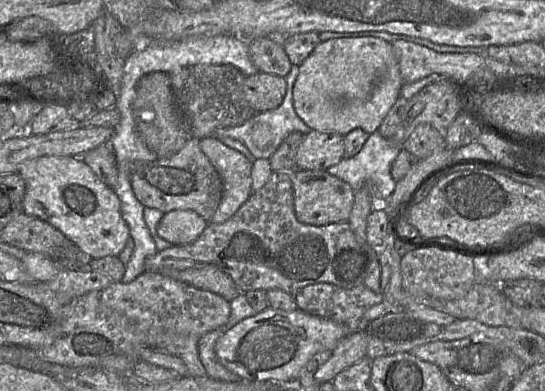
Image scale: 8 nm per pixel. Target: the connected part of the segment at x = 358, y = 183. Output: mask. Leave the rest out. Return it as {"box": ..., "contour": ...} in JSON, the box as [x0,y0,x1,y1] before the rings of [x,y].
{"box":[327,131,400,210],"contour":[[[379,131],[369,135],[361,151],[352,158],[343,158],[338,164],[331,166],[327,172],[340,180],[348,183],[350,187],[357,192],[360,189],[366,189],[373,197],[373,210],[386,210],[386,201],[395,190],[396,181],[391,175],[392,163],[396,159],[400,148],[381,136]]]}

